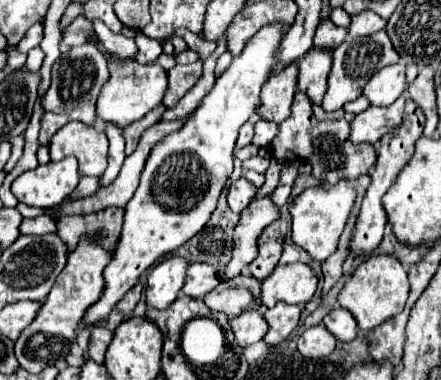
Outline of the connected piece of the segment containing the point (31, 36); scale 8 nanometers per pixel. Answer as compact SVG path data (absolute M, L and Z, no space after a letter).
M38 21L36 25L32 25L32 27L26 31L24 39L18 43L18 49L24 51L24 53L28 53L32 47L40 45L40 41L42 41L42 29L44 29L44 21Z

